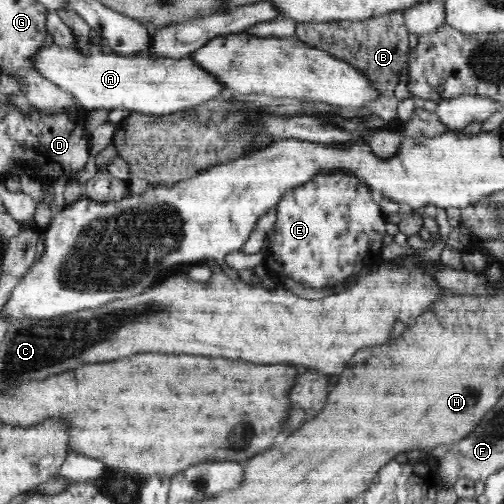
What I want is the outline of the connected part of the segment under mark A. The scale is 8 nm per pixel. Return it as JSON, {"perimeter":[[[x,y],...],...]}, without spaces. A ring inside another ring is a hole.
{"perimeter":[[[53,43],[38,52],[31,68],[76,97],[88,112],[123,109],[142,115],[164,116],[199,107],[201,103],[218,98],[218,95],[225,95],[227,90],[225,82],[190,56],[176,60],[175,57],[143,55],[125,57],[114,52],[104,54],[98,51],[84,55],[74,47]]]}

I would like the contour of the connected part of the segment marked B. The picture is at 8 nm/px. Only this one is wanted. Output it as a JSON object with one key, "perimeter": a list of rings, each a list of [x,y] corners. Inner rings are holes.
{"perimeter":[[[386,12],[378,15],[378,18],[372,17],[359,21],[336,21],[334,23],[296,23],[296,33],[300,40],[304,41],[312,48],[323,49],[324,52],[330,52],[340,59],[350,61],[358,69],[362,69],[372,81],[377,82],[377,88],[383,92],[383,98],[376,103],[372,103],[368,110],[374,113],[374,116],[382,120],[396,120],[398,98],[394,95],[396,86],[400,82],[402,70],[406,68],[409,59],[408,46],[408,27],[404,20],[404,15],[400,12],[389,14]]]}

